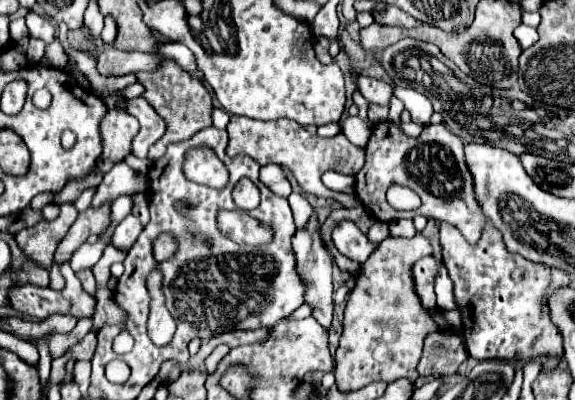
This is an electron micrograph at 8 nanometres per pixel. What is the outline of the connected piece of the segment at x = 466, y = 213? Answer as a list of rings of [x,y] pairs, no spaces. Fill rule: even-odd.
[[[391,121],[375,123],[373,127],[373,169],[359,171],[355,193],[377,221],[389,223],[395,219],[411,219],[415,215],[423,215],[427,219],[433,217],[439,223],[455,225],[469,243],[475,243],[479,239],[481,229],[487,221],[473,197],[473,179],[463,159],[463,143],[443,123],[425,125],[423,133],[417,139],[407,137],[401,131],[401,127]],[[391,185],[403,185],[403,187],[413,189],[421,197],[423,205],[415,211],[393,209],[385,197]]]

